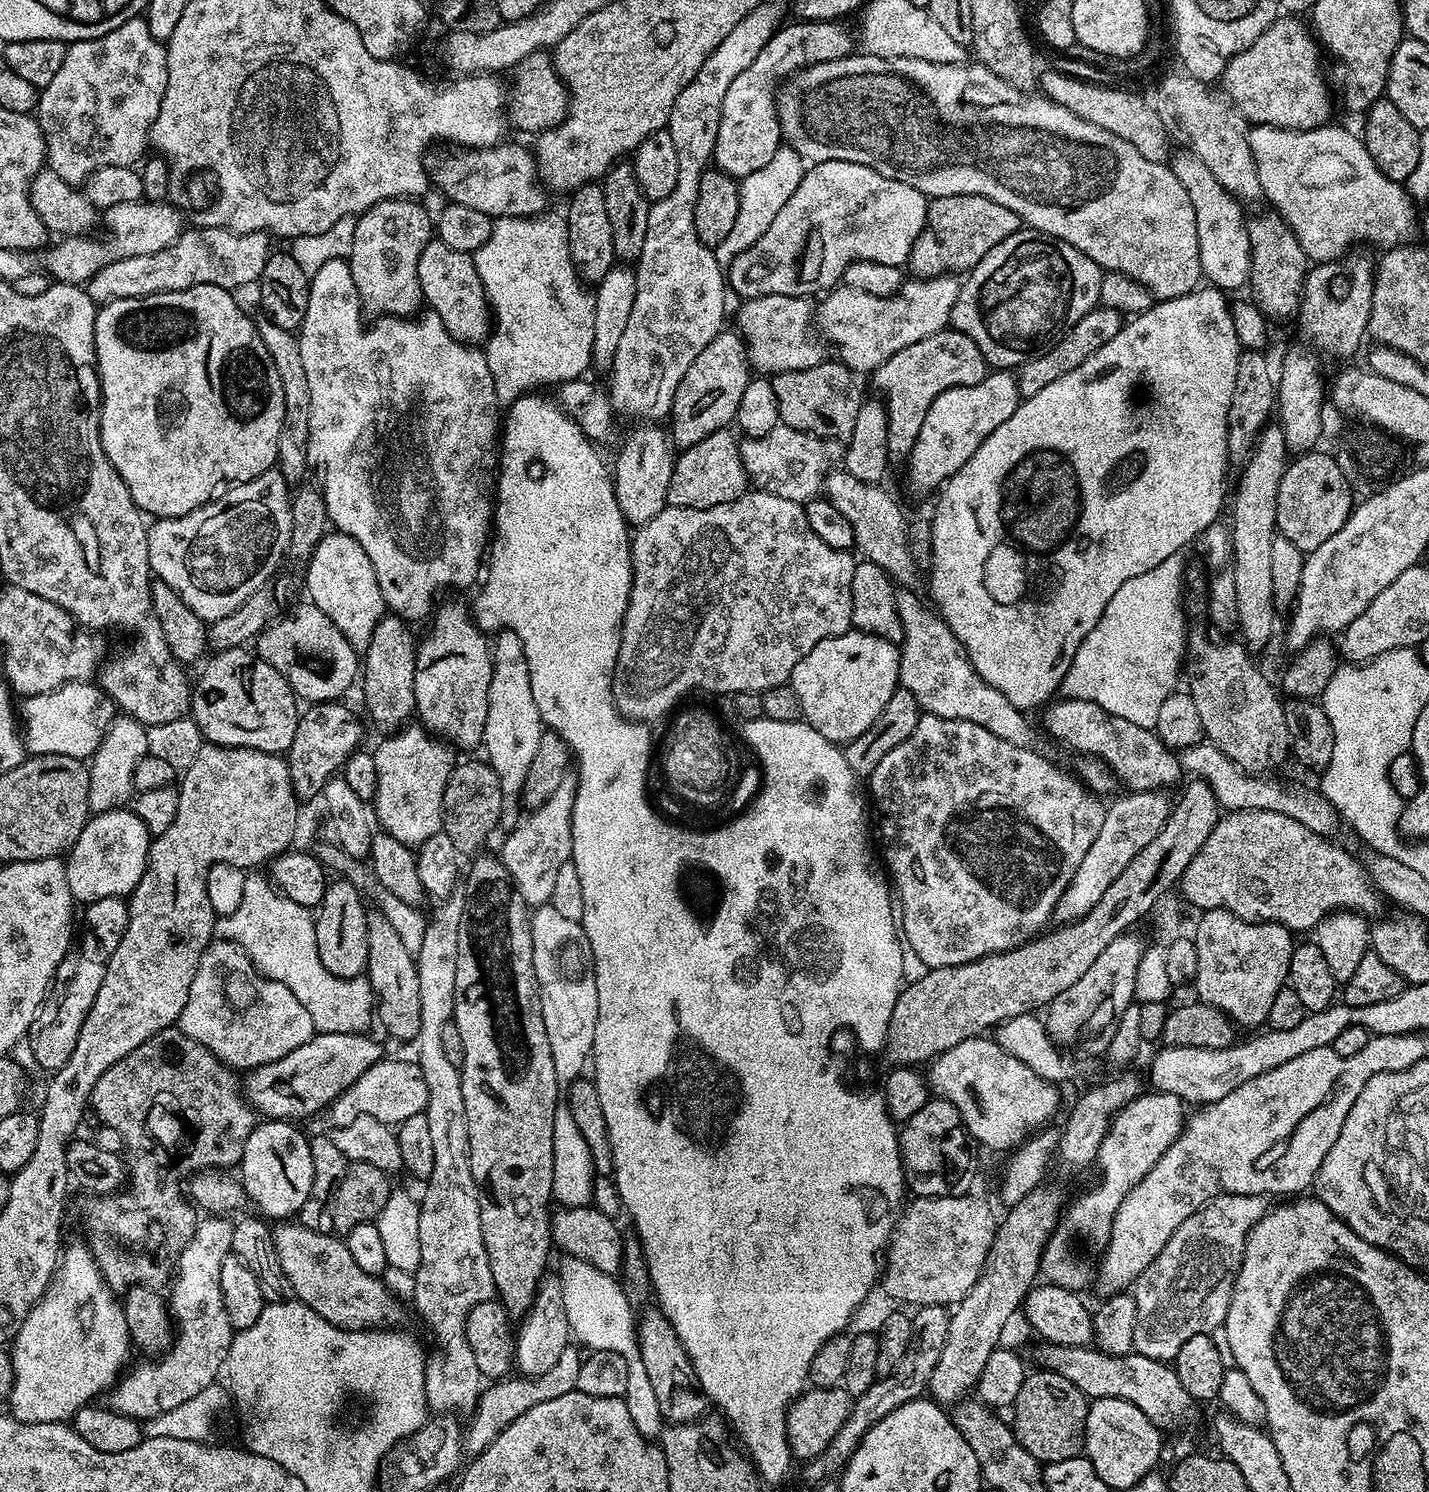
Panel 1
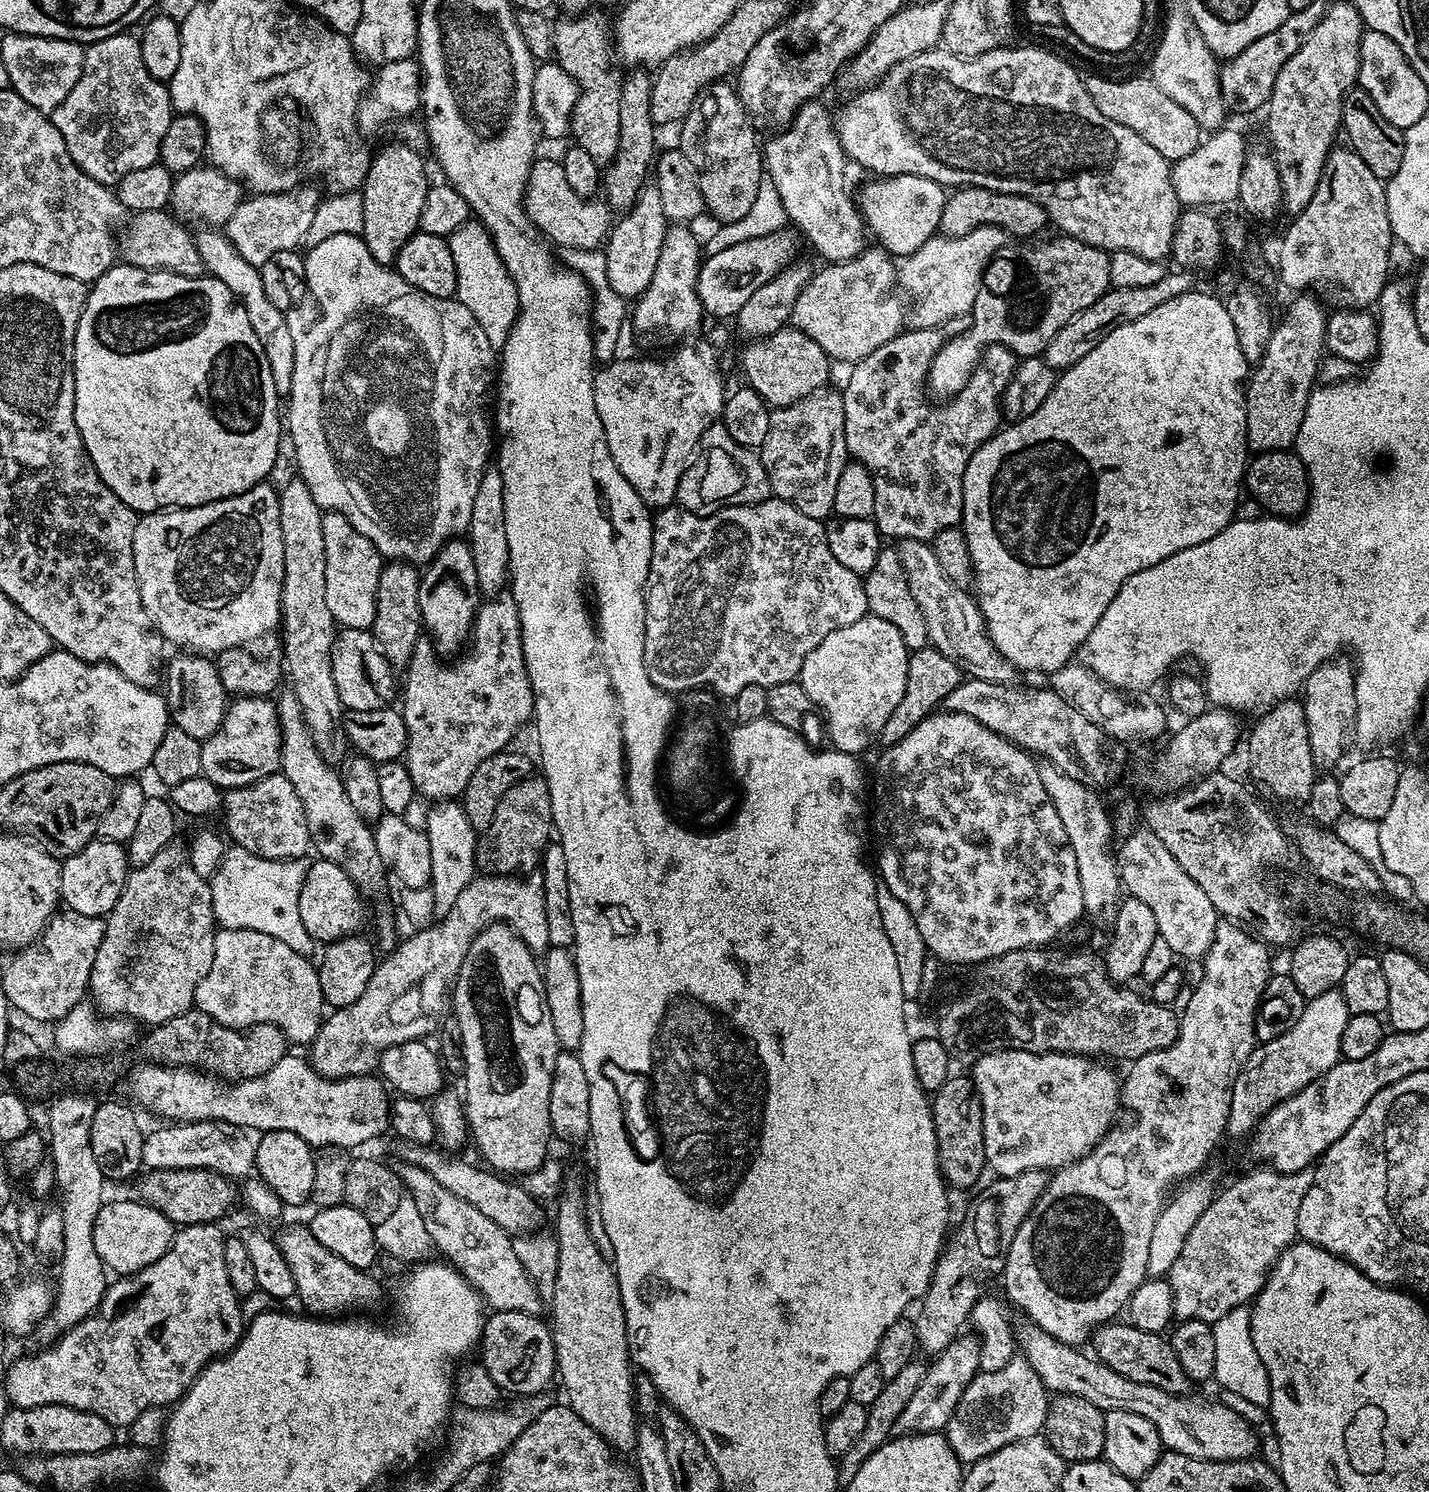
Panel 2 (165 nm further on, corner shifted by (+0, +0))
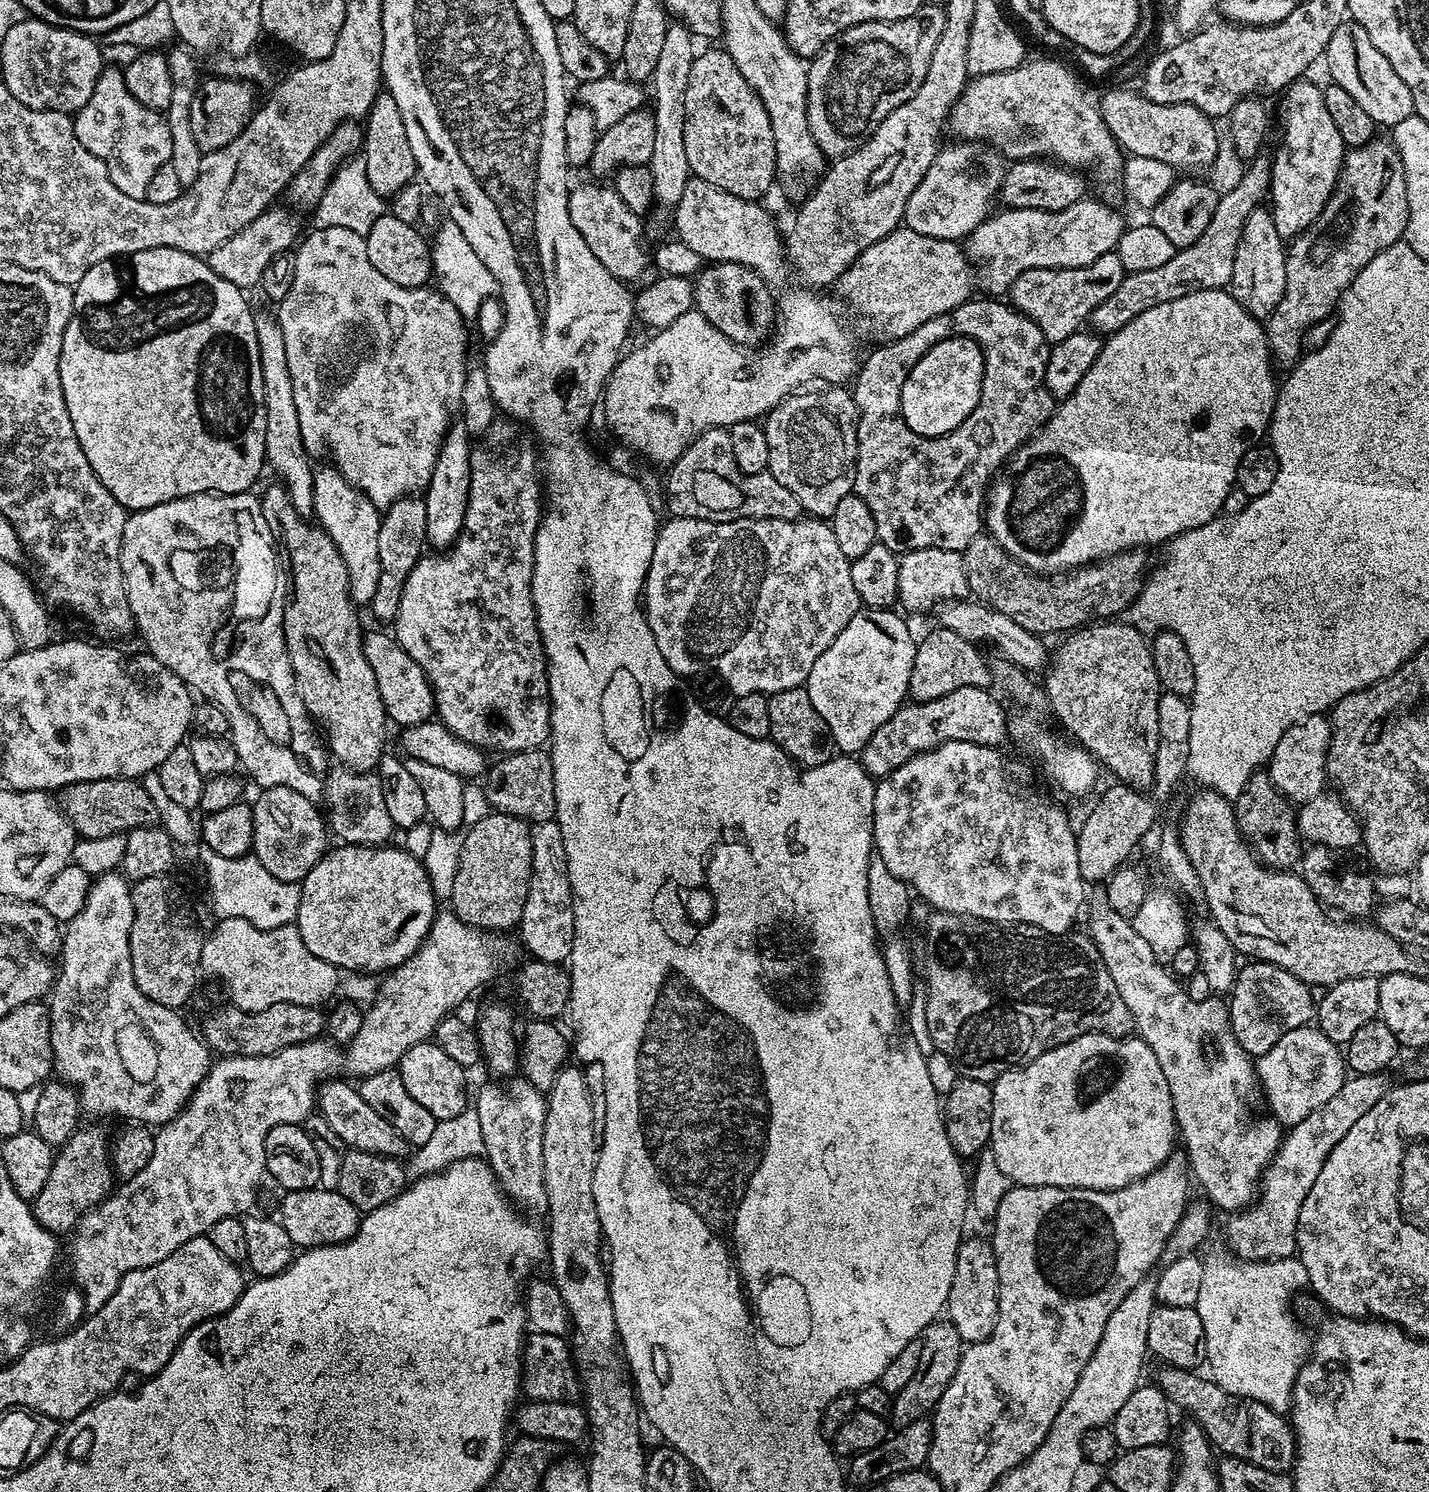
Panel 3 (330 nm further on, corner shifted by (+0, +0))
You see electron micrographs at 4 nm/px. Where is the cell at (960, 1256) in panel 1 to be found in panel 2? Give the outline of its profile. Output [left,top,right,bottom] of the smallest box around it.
[1017,1322,1257,1460]

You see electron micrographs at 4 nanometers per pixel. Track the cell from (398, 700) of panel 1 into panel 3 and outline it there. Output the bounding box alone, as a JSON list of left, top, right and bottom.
[370,495,426,621]

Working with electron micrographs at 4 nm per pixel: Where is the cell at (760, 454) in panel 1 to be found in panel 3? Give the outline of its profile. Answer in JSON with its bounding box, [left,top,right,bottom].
[763,386,856,518]

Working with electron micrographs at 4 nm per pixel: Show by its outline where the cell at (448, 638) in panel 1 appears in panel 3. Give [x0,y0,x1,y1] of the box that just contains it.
[422,422,474,550]

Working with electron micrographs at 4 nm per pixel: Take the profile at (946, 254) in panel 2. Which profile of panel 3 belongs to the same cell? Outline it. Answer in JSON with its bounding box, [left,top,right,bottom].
[962,198,1126,298]

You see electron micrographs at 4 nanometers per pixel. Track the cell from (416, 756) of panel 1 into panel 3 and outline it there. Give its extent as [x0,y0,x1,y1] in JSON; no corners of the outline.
[394,418,552,754]

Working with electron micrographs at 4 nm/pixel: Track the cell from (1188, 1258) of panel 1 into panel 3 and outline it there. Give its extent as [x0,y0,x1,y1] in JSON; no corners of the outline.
[1227,1074,1390,1260]

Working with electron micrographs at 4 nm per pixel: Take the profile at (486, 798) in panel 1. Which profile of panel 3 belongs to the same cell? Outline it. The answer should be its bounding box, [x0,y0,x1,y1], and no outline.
[482,751,556,825]

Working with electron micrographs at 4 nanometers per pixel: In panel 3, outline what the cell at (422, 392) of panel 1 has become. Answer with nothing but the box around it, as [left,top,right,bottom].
[278,226,470,510]

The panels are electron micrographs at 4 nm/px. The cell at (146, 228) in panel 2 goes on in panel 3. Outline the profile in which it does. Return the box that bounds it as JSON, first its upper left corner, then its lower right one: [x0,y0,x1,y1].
[206,207,301,290]

